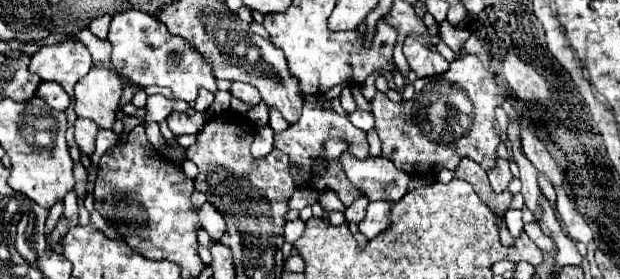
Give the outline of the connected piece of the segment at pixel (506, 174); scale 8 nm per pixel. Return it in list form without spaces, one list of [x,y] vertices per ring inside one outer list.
[[[500,159],[498,161],[498,167],[488,171],[488,177],[490,177],[490,187],[494,193],[502,193],[506,191],[508,183],[512,181],[512,173],[510,173],[510,167],[508,167],[508,161]]]

